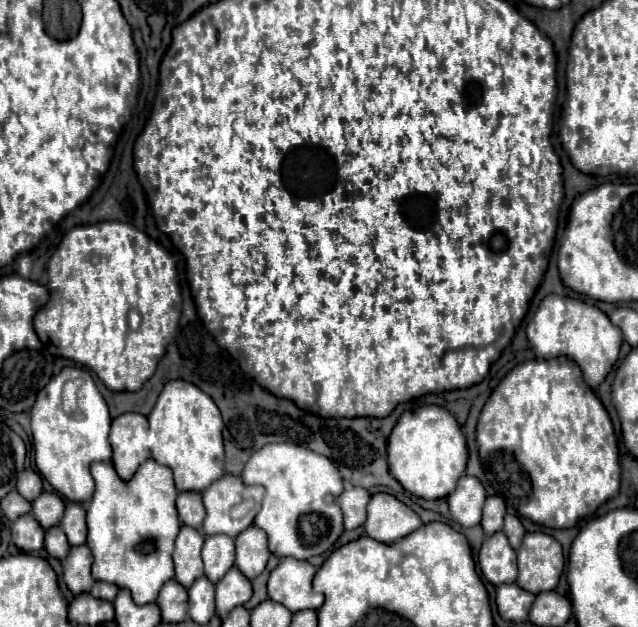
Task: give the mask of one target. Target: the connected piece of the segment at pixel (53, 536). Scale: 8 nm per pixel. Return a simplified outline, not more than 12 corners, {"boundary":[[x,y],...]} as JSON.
{"boundary":[[60,527],[46,531],[44,549],[54,559],[64,559],[70,545]]}

